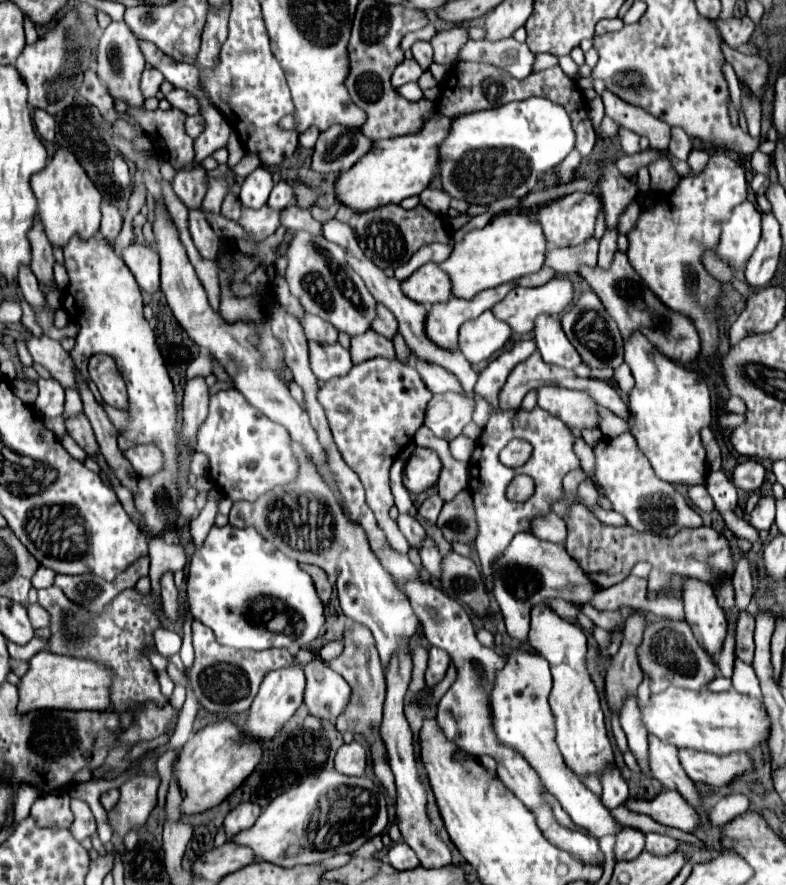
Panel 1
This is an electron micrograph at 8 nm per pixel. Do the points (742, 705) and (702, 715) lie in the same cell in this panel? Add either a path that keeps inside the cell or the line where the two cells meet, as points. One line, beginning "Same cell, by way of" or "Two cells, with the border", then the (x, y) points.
Same cell, by way of (720, 722)

